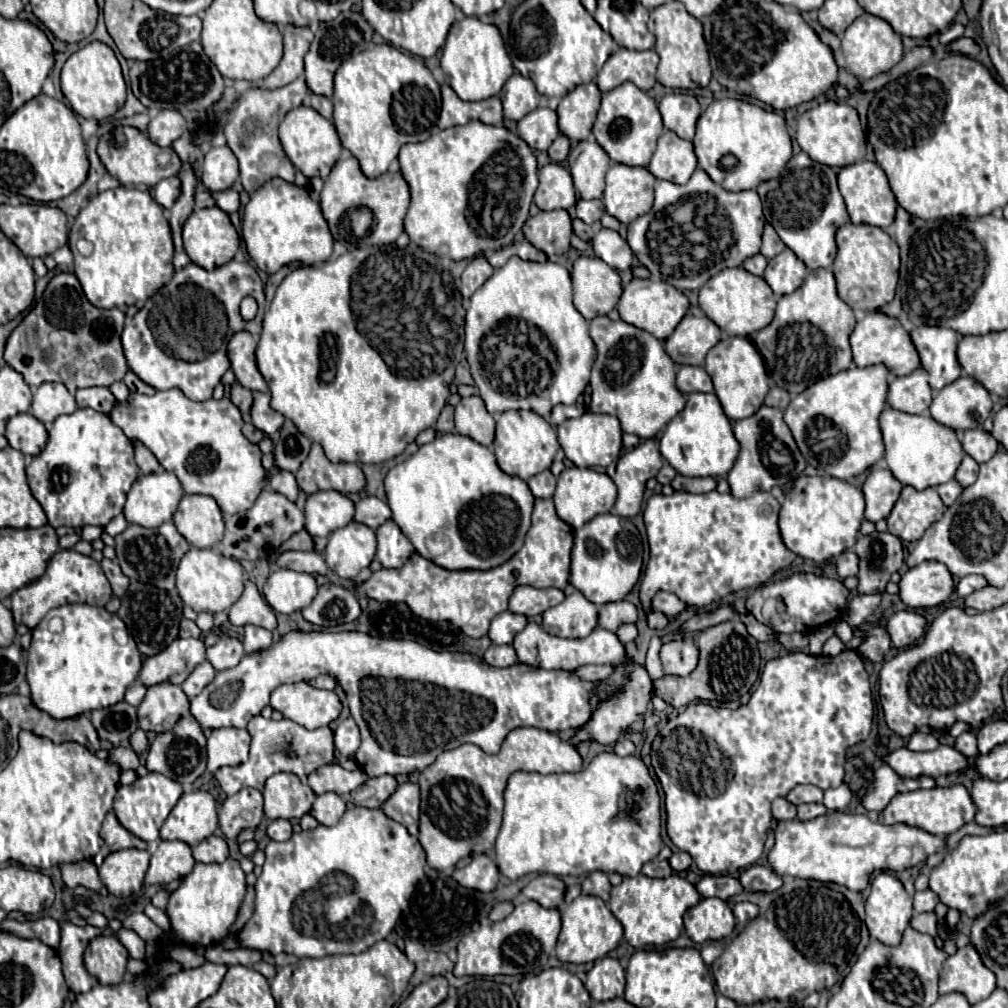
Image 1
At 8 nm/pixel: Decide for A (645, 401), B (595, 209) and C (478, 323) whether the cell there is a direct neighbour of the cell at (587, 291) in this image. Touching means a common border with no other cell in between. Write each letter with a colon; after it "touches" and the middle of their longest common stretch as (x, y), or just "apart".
A: touches (598, 315)
B: apart
C: touches (572, 300)

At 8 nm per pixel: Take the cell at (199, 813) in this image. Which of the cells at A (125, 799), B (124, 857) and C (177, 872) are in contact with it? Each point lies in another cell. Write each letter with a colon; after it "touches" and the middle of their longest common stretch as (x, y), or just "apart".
A: touches (169, 813)
B: apart
C: touches (179, 840)

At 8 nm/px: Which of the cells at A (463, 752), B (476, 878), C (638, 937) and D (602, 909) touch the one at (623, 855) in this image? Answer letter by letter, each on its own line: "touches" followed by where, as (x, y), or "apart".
A: touches (507, 784)
B: touches (497, 866)
C: touches (631, 876)
D: apart

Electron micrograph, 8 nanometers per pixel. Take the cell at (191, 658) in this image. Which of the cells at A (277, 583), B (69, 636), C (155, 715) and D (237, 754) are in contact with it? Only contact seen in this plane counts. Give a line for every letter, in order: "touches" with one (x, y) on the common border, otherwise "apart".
A: apart
B: touches (140, 668)
C: touches (162, 682)
D: apart

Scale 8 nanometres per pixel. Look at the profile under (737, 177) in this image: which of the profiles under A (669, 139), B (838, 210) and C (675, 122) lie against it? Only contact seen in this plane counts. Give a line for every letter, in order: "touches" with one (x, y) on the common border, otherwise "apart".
A: touches (695, 153)
B: touches (777, 175)
C: touches (696, 124)

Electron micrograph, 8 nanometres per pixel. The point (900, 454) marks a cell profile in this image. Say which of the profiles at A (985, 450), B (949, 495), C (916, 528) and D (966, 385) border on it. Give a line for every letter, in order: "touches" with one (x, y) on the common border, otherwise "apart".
A: touches (961, 444)
B: touches (944, 482)
C: touches (918, 489)
D: touches (943, 423)

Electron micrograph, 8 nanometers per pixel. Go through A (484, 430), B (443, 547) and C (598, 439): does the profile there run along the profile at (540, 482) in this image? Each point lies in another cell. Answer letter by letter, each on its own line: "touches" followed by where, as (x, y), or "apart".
A: apart
B: touches (530, 490)
C: apart

